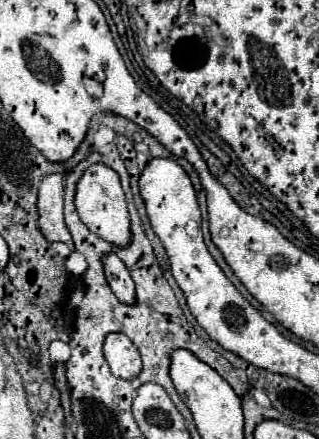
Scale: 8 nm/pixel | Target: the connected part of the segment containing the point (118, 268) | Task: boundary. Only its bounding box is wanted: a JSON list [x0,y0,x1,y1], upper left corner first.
[101,252,135,304]

